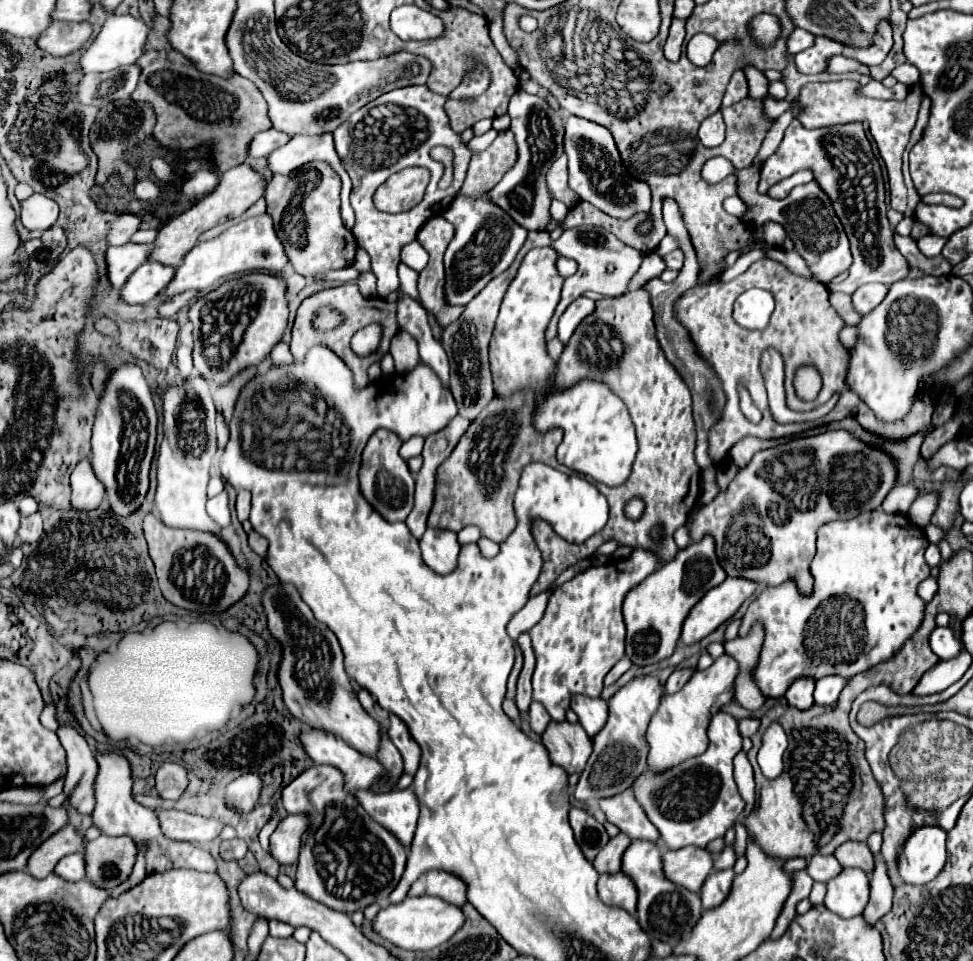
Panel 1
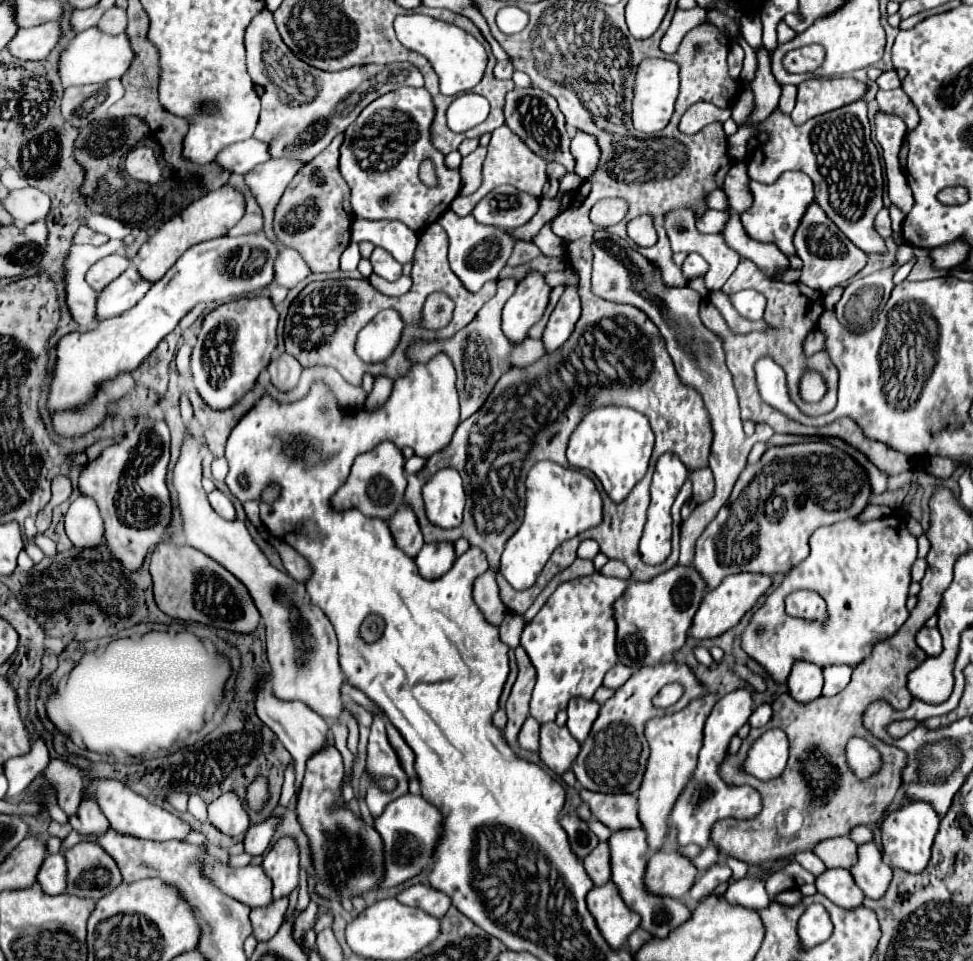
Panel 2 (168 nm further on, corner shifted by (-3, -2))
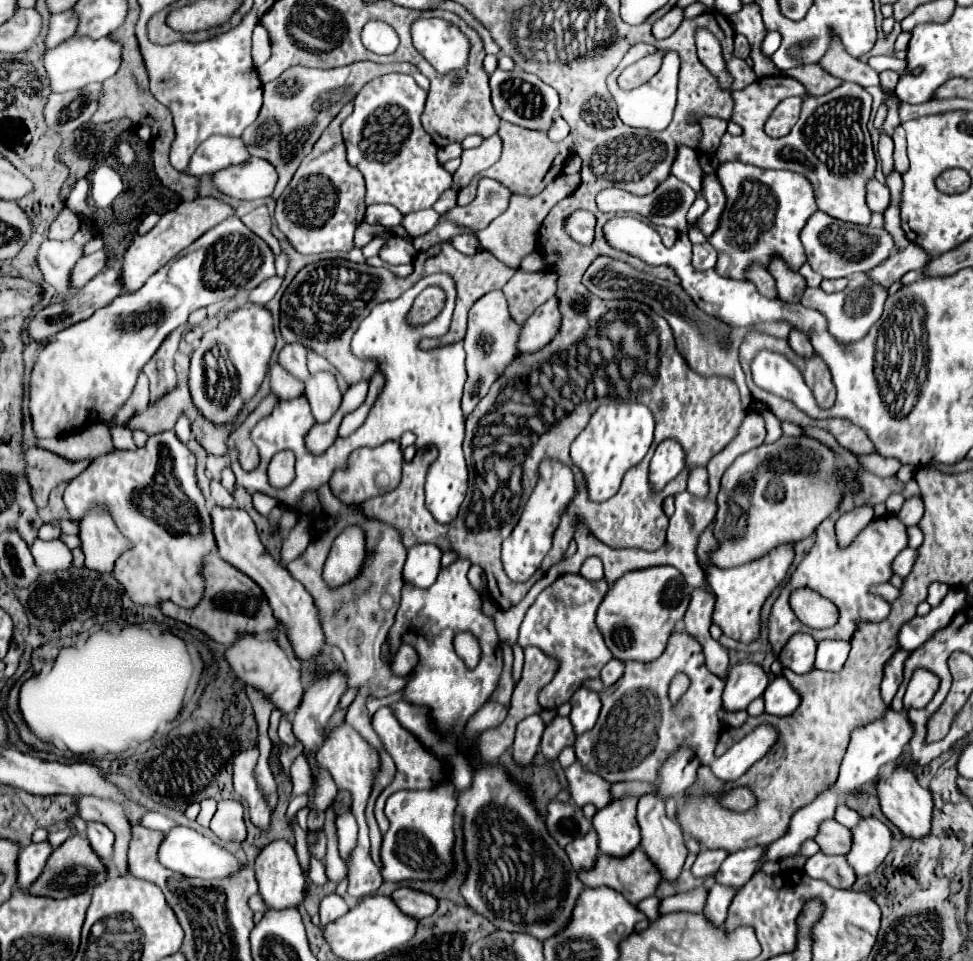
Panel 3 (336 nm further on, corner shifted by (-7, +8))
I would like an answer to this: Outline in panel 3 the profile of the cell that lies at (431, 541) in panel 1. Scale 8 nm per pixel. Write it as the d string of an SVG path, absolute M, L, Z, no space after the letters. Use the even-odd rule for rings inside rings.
M434 543L414 545L408 551L408 561L404 565L402 577L420 589L426 589L438 577L440 559L442 559L442 551L438 545L434 545Z

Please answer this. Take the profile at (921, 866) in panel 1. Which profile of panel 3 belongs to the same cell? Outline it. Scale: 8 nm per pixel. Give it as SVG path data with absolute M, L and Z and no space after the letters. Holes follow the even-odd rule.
M898 767L894 769L892 777L880 779L876 785L876 791L880 793L880 807L886 819L908 839L922 839L930 833L932 827L932 811L934 811L934 801L932 793L928 789L922 789L916 783L916 777L912 771Z

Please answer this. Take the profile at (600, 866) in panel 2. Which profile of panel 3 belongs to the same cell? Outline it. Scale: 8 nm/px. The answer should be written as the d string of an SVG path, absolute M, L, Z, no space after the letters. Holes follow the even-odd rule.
M592 829L588 835L580 837L580 841L572 841L572 845L566 847L566 853L572 861L572 865L580 871L590 871L594 865L596 865L596 859L598 859L598 837L596 837L596 831Z

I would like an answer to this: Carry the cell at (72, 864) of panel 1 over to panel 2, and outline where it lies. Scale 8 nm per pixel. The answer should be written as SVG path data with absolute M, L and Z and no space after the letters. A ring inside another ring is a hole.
M62 853L48 855L40 865L36 883L46 895L60 895L66 889L66 859Z

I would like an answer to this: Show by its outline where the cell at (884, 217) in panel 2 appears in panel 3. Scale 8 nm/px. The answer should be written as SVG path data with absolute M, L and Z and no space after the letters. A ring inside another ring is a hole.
M878 181L868 183L868 207L872 213L884 213L890 205L890 191L886 185Z

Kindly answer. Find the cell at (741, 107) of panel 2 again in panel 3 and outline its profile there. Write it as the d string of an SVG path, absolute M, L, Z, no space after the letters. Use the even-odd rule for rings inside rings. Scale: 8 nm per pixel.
M786 75L756 79L748 87L734 91L732 121L738 123L744 133L740 137L724 133L716 151L718 161L740 161L756 165L760 169L788 169L804 173L814 185L814 195L820 211L842 221L868 225L872 213L866 205L866 183L876 173L876 157L868 131L872 105L870 93L856 83L844 83L824 97L804 97L802 113L794 129L778 139L766 135L764 125L772 115L772 109L792 95L802 97L804 87L796 79Z

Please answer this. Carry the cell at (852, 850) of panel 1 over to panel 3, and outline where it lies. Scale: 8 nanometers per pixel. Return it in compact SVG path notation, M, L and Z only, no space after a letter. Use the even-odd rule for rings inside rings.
M824 821L814 839L820 845L820 851L826 855L846 855L852 847L852 833L838 821Z

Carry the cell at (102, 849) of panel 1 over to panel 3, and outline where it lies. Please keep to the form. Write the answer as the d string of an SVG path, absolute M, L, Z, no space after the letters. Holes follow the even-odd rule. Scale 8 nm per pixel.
M72 835L66 839L66 843L62 843L58 849L54 849L44 873L40 875L40 881L36 881L36 885L32 885L28 891L36 893L36 895L52 897L52 899L64 899L64 897L76 895L76 893L92 891L96 885L100 885L102 881L108 879L108 873L110 873L108 865L104 861L100 861L100 857L96 857L88 839L84 839L80 835Z

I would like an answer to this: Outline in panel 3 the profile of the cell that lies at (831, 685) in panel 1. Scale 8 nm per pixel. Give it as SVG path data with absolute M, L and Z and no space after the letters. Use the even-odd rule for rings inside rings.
M820 641L816 653L816 669L838 673L848 659L850 643L848 641Z

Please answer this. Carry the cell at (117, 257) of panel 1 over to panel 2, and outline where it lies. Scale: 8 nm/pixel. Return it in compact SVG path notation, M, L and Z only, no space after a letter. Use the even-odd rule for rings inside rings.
M108 255L100 261L96 261L88 273L86 273L86 281L94 291L102 291L110 281L114 281L118 275L122 275L128 269L130 261L124 255Z

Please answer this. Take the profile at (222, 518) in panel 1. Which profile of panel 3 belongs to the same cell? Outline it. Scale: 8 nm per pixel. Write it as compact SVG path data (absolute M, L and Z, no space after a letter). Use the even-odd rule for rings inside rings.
M212 481L210 483L210 491L212 491L212 499L214 503L218 503L220 507L232 507L234 505L234 497L230 491L224 489L224 485L220 481Z

